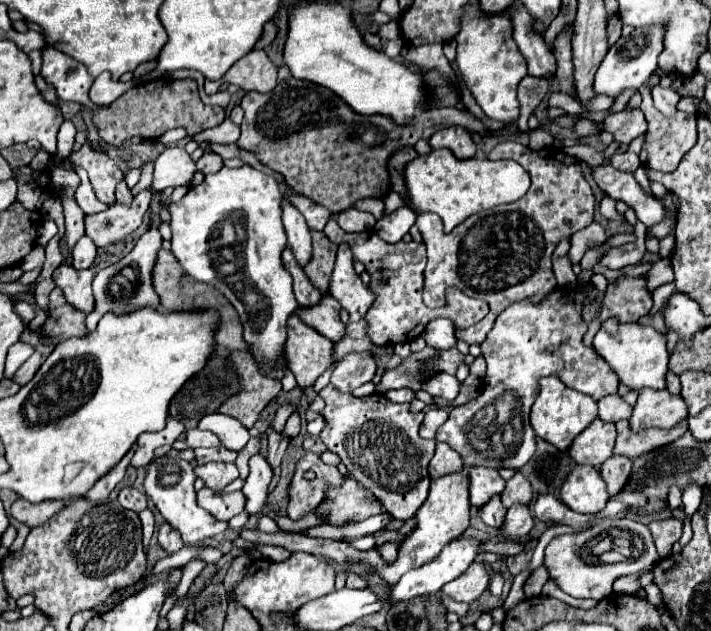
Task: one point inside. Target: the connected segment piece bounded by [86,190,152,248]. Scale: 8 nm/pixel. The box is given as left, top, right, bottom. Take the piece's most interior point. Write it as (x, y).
(104, 231)

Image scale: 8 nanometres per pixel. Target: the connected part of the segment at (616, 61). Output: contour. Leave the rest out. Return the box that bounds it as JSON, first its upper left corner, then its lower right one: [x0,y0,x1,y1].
[594,26,664,98]

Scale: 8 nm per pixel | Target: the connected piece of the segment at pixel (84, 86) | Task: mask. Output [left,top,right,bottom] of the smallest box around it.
[42,48,92,106]

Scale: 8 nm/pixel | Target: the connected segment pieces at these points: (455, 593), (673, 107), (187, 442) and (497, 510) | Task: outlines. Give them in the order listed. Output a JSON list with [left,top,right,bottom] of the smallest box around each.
[[440,562,490,604],[652,86,680,116],[172,428,220,450],[480,496,506,528]]

